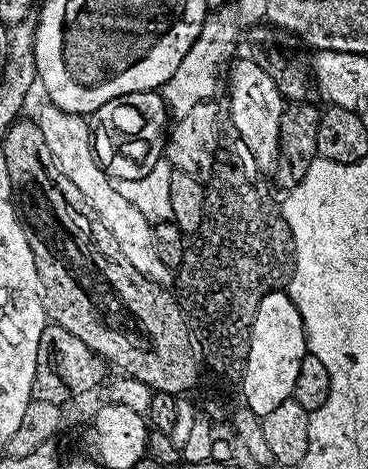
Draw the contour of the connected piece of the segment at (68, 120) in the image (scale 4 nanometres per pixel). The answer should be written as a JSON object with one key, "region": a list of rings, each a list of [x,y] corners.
{"region":[[[44,104],[39,110],[37,121],[41,128],[41,136],[45,140],[49,153],[53,156],[53,164],[61,168],[61,173],[85,196],[87,206],[109,228],[113,240],[117,240],[117,248],[141,276],[153,280],[161,286],[170,287],[173,282],[173,271],[165,268],[163,261],[157,256],[157,240],[155,239],[155,227],[121,192],[117,192],[110,174],[105,173],[101,164],[95,159],[95,144],[93,141],[93,126],[82,114],[67,114],[61,108],[52,104]]]}

